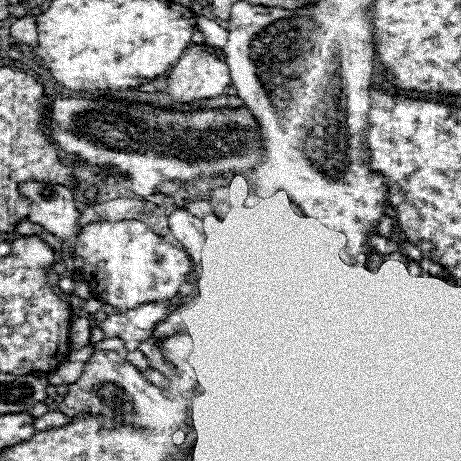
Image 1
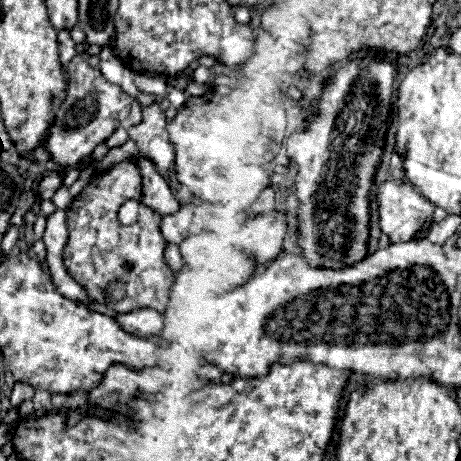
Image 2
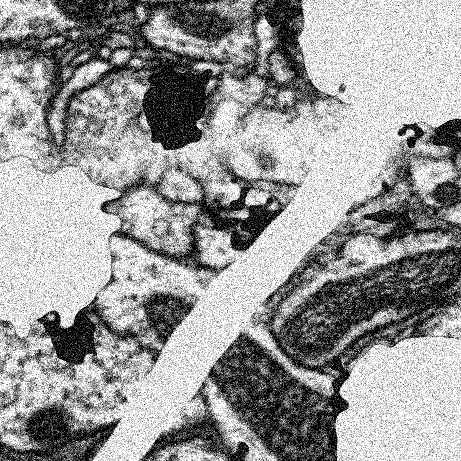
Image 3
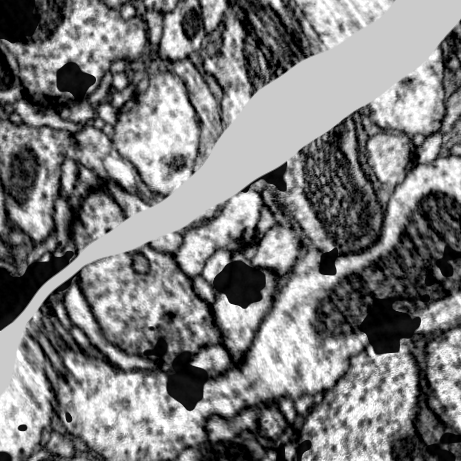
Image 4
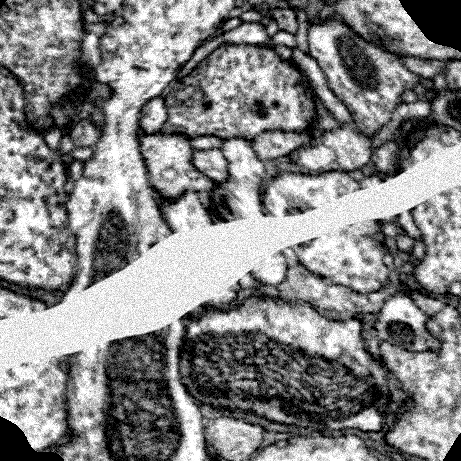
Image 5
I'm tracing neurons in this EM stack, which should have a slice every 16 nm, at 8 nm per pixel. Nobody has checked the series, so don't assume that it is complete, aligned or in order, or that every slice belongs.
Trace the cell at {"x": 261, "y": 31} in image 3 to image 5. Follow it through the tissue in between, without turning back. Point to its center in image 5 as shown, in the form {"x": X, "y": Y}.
{"x": 420, "y": 110}

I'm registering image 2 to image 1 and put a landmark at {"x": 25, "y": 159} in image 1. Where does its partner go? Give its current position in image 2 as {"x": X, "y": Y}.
{"x": 333, "y": 30}

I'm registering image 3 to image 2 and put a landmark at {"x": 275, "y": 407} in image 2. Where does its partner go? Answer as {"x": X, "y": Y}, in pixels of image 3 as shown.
{"x": 101, "y": 363}

